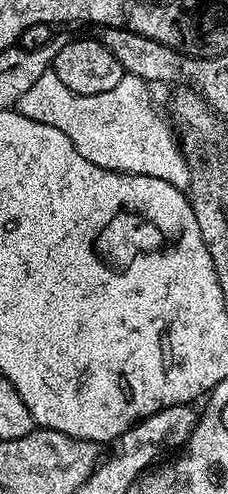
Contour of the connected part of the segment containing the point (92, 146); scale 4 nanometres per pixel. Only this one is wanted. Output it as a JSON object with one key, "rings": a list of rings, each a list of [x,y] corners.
{"rings":[[[49,71],[20,96],[18,112],[26,115],[26,119],[58,127],[83,157],[103,169],[150,175],[154,179],[166,179],[166,183],[179,189],[191,190],[192,171],[169,122],[156,114],[148,90],[147,81],[126,75],[118,87],[102,91],[102,95],[78,95],[56,73]]]}

